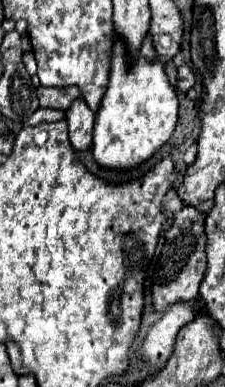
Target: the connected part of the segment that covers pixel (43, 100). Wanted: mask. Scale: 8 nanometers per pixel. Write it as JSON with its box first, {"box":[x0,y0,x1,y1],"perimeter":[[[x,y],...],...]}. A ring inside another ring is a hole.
{"box":[37,86,81,110],"perimeter":[[[77,86],[67,88],[37,88],[39,94],[39,108],[59,108],[67,110],[75,98],[81,98],[81,92]]]}

